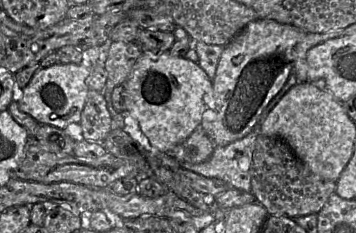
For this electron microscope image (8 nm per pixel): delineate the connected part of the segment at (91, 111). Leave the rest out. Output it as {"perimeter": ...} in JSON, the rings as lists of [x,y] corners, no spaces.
{"perimeter":[[[90,90],[81,114],[83,138],[90,142],[101,142],[113,129],[113,121],[102,92]]]}

